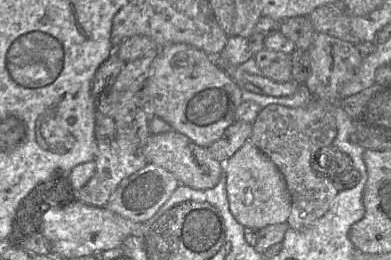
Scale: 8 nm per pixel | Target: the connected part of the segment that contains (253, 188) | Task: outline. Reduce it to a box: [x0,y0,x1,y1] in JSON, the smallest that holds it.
[224,140,291,229]

